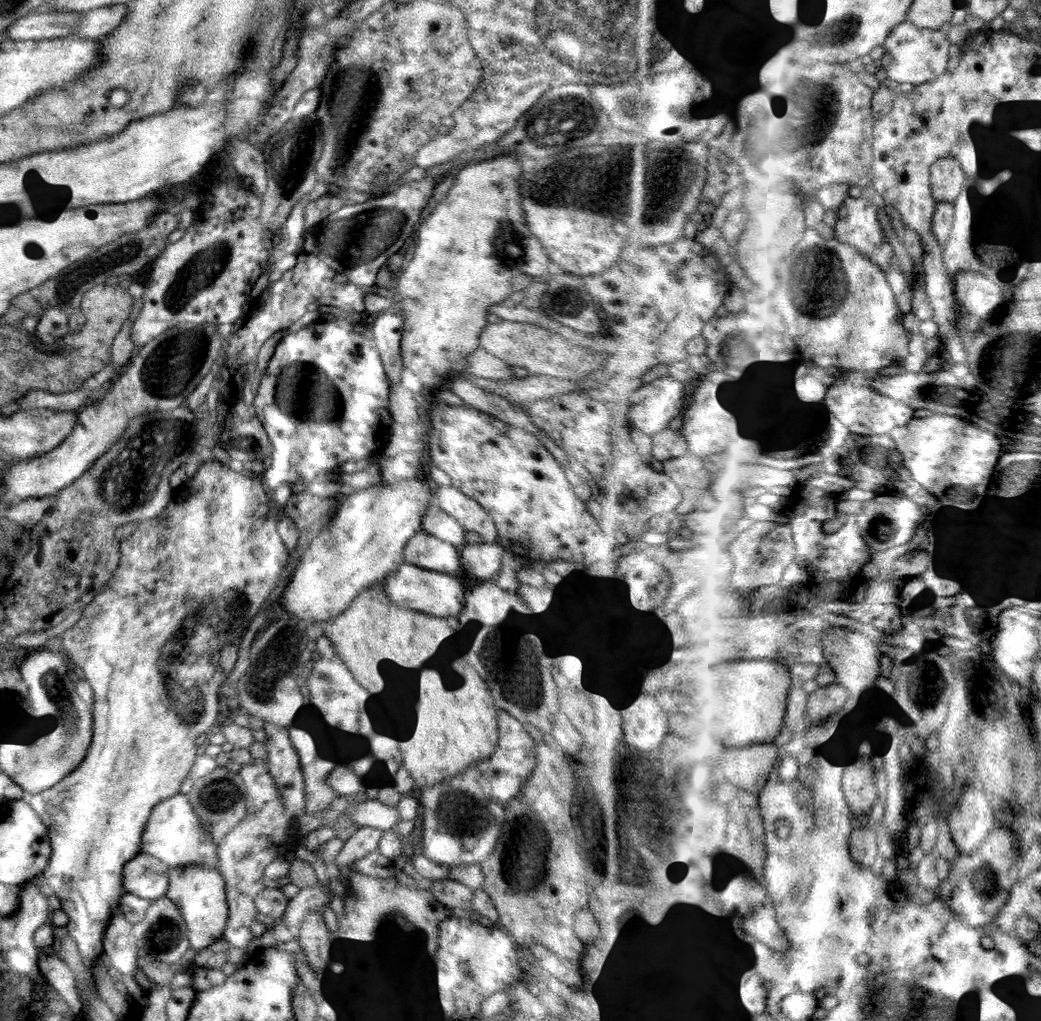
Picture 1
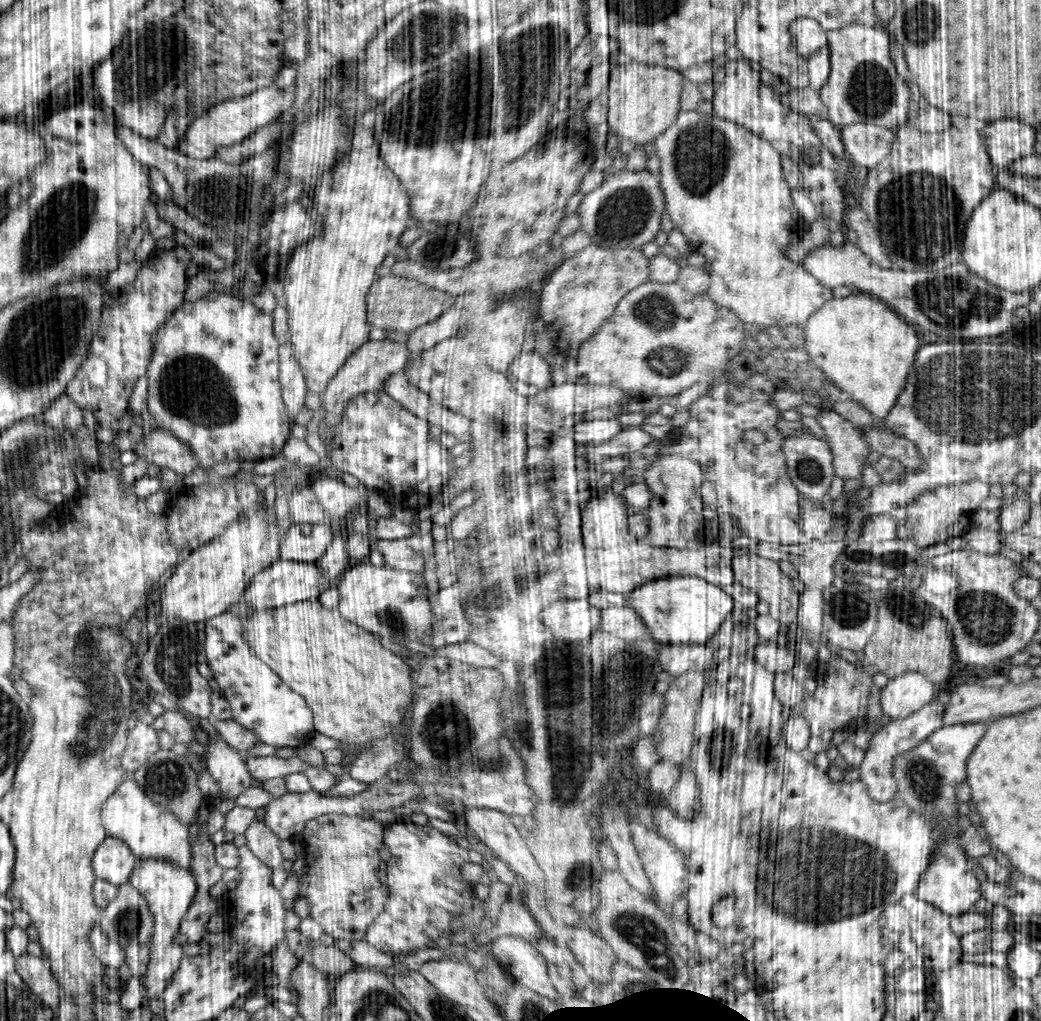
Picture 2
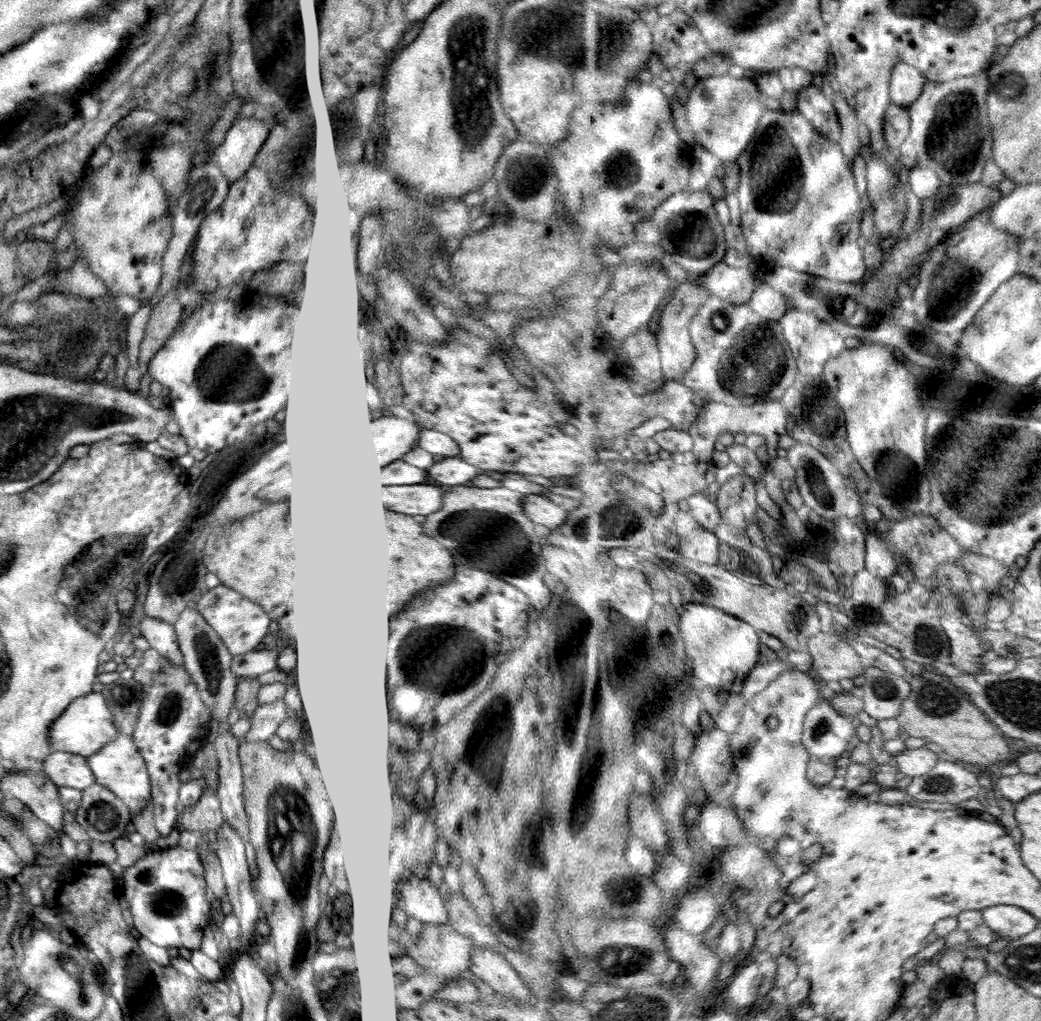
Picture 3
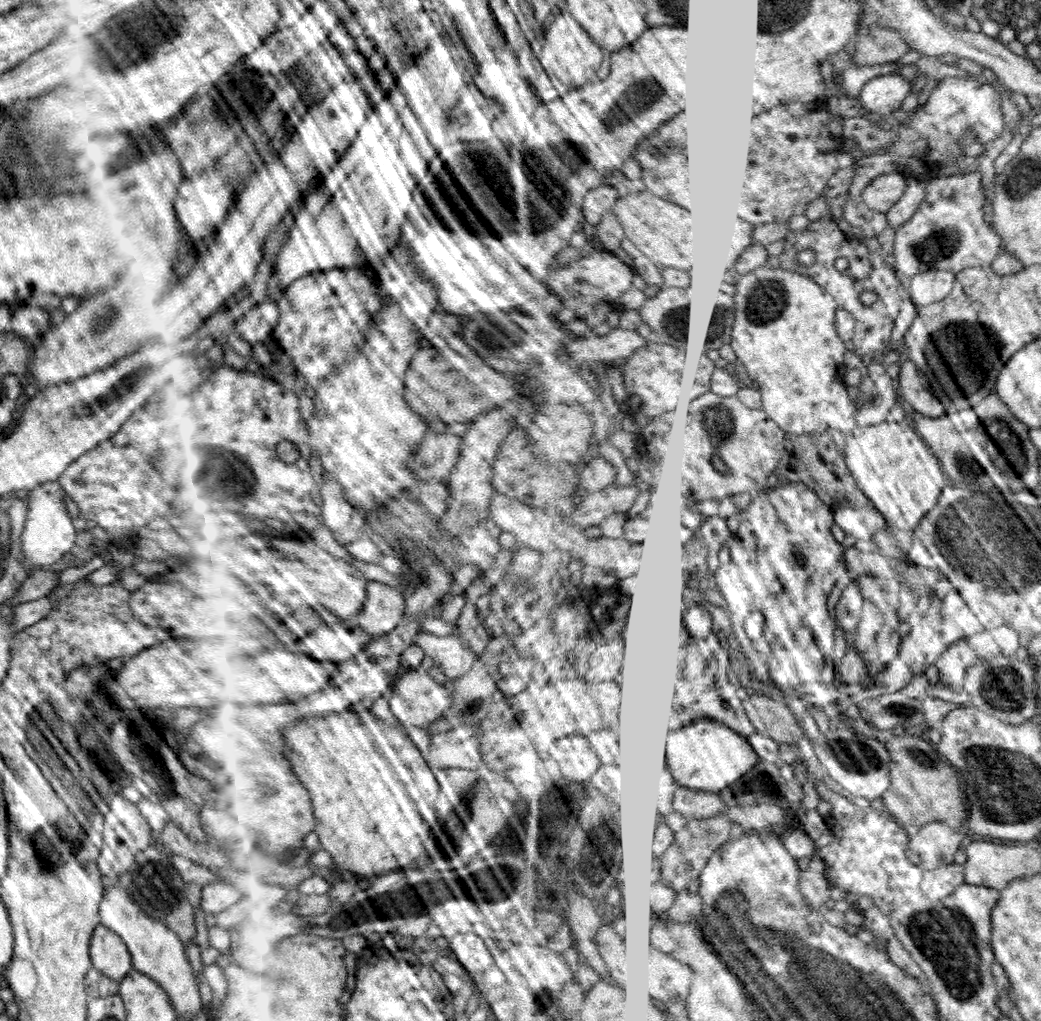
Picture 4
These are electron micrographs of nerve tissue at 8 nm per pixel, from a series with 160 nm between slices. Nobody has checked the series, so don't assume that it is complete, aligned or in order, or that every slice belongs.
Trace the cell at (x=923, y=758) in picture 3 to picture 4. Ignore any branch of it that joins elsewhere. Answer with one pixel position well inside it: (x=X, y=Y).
(x=934, y=846)

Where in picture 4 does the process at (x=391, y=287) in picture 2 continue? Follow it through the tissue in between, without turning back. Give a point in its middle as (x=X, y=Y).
(x=442, y=386)

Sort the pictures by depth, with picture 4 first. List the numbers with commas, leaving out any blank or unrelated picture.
4, 2, 1, 3

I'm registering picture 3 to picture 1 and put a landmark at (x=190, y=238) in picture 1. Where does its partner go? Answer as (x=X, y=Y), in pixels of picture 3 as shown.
(x=107, y=163)

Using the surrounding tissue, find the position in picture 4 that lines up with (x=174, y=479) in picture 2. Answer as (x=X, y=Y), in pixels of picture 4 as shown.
(x=179, y=561)

